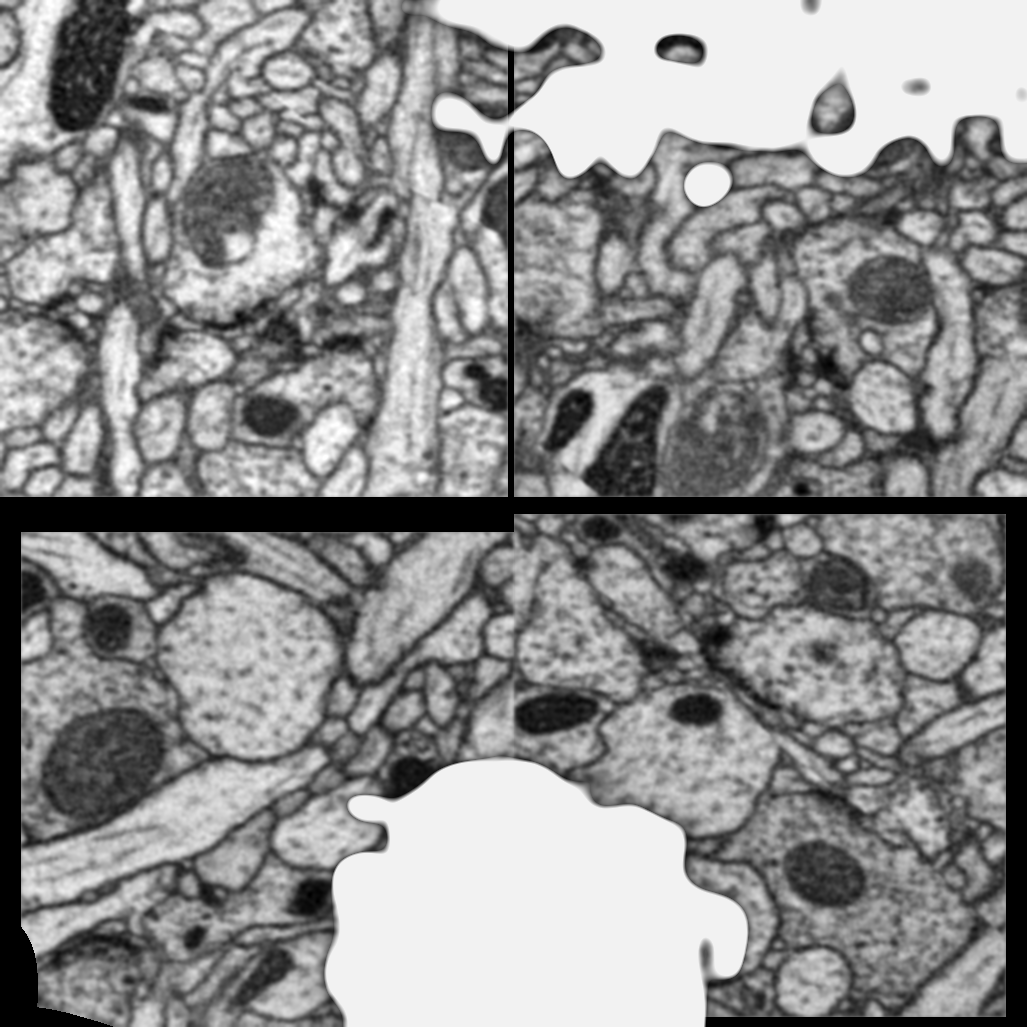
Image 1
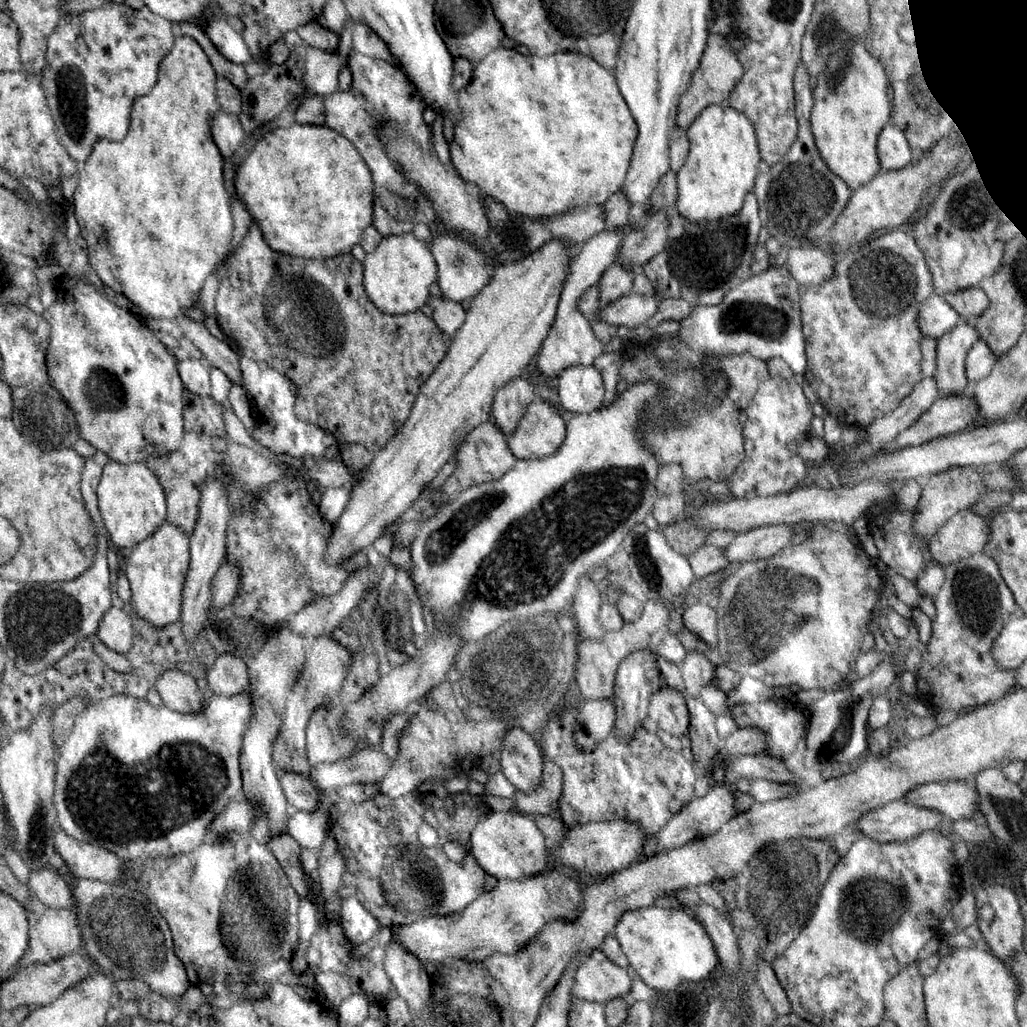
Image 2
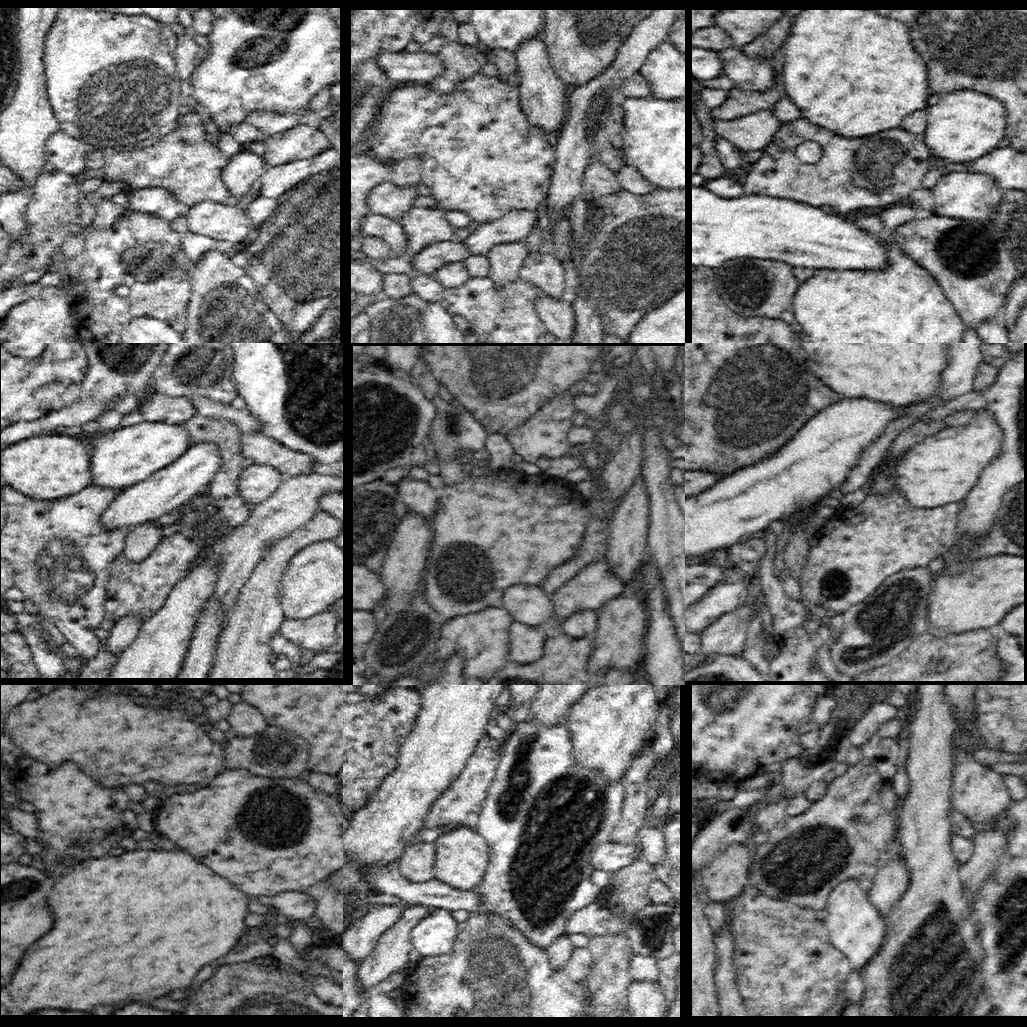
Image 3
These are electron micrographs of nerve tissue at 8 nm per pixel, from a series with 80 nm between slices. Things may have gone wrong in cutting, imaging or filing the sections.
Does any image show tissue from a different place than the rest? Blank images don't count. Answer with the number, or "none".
none

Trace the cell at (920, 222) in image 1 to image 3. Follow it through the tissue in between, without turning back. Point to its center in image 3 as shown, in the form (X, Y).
(156, 200)

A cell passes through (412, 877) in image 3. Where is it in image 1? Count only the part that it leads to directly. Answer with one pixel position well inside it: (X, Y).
(499, 566)

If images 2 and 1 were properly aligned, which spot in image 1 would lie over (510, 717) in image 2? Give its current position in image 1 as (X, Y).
(759, 431)

